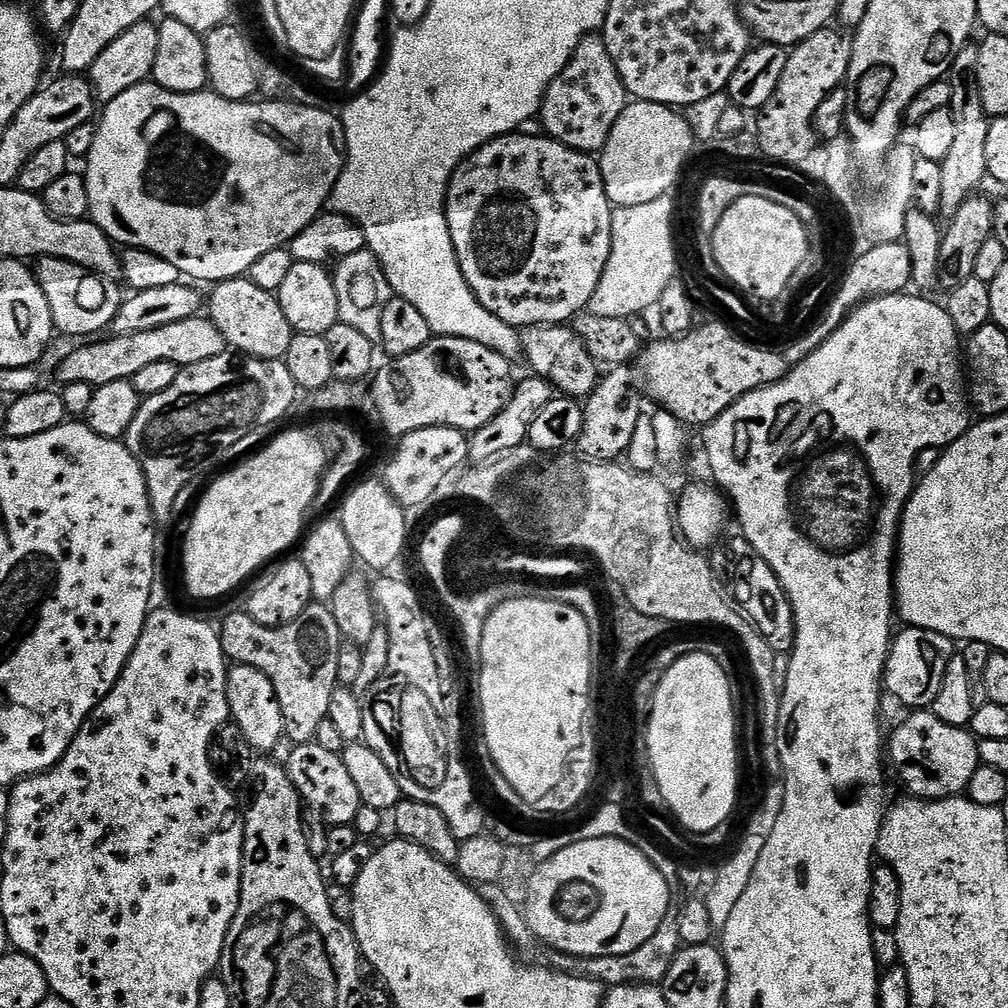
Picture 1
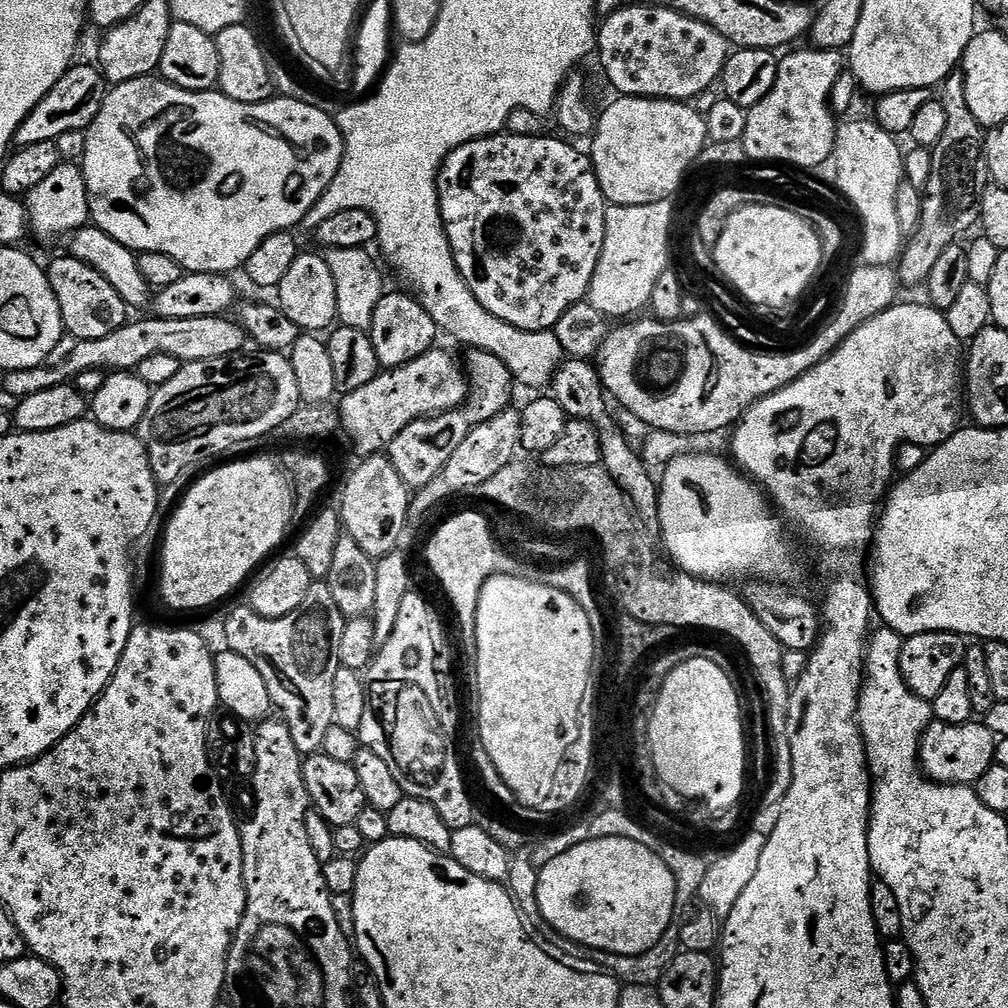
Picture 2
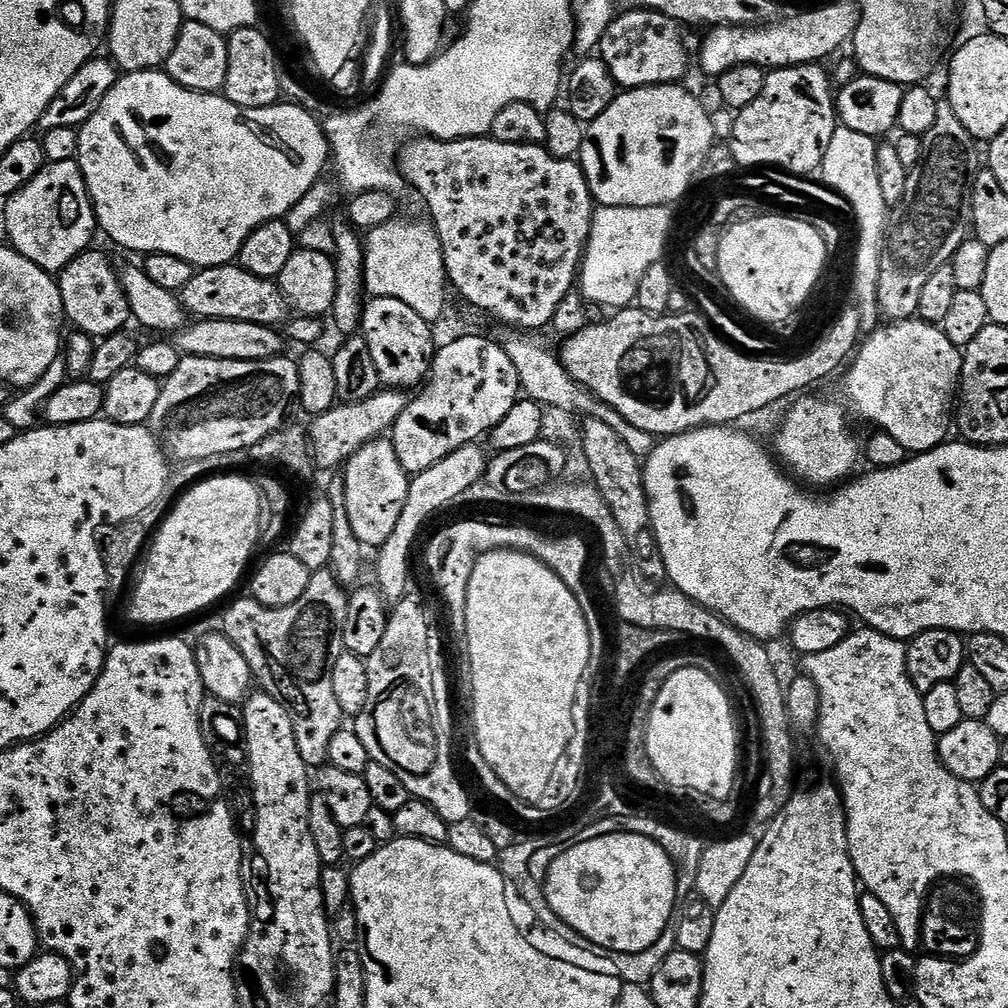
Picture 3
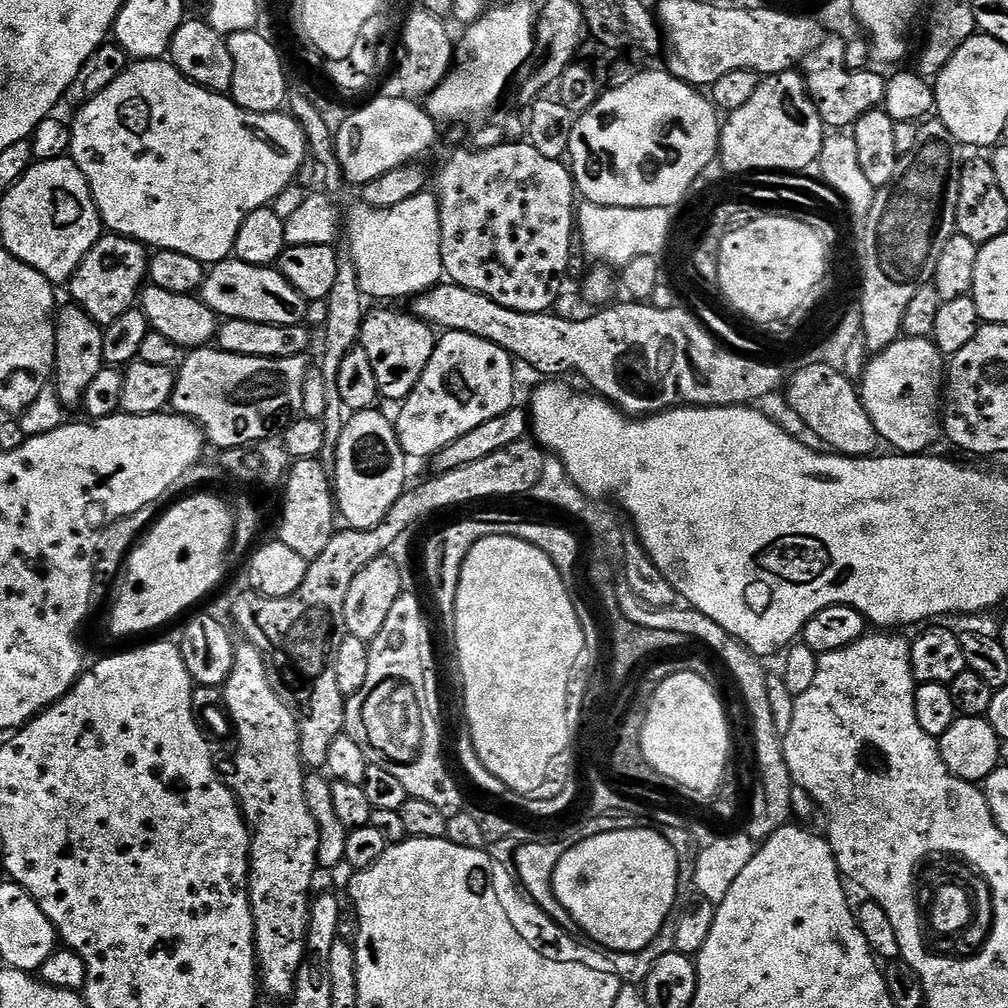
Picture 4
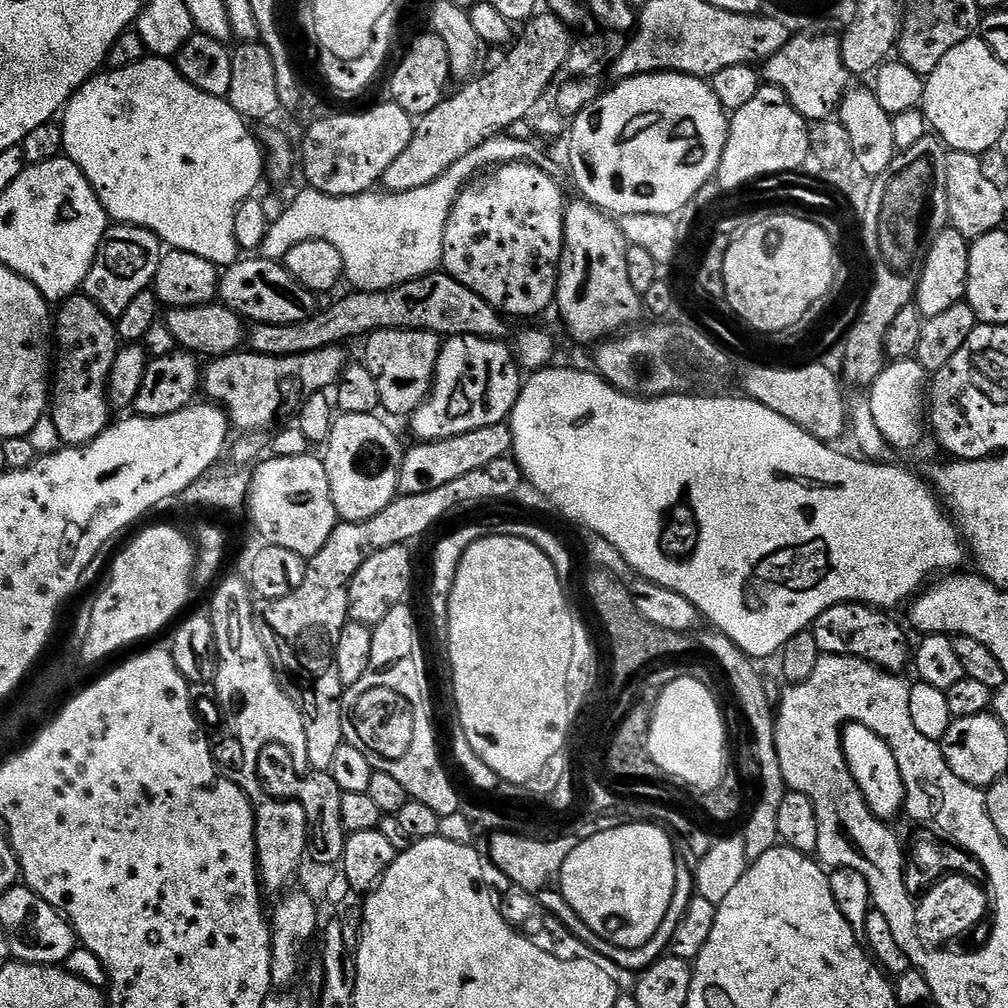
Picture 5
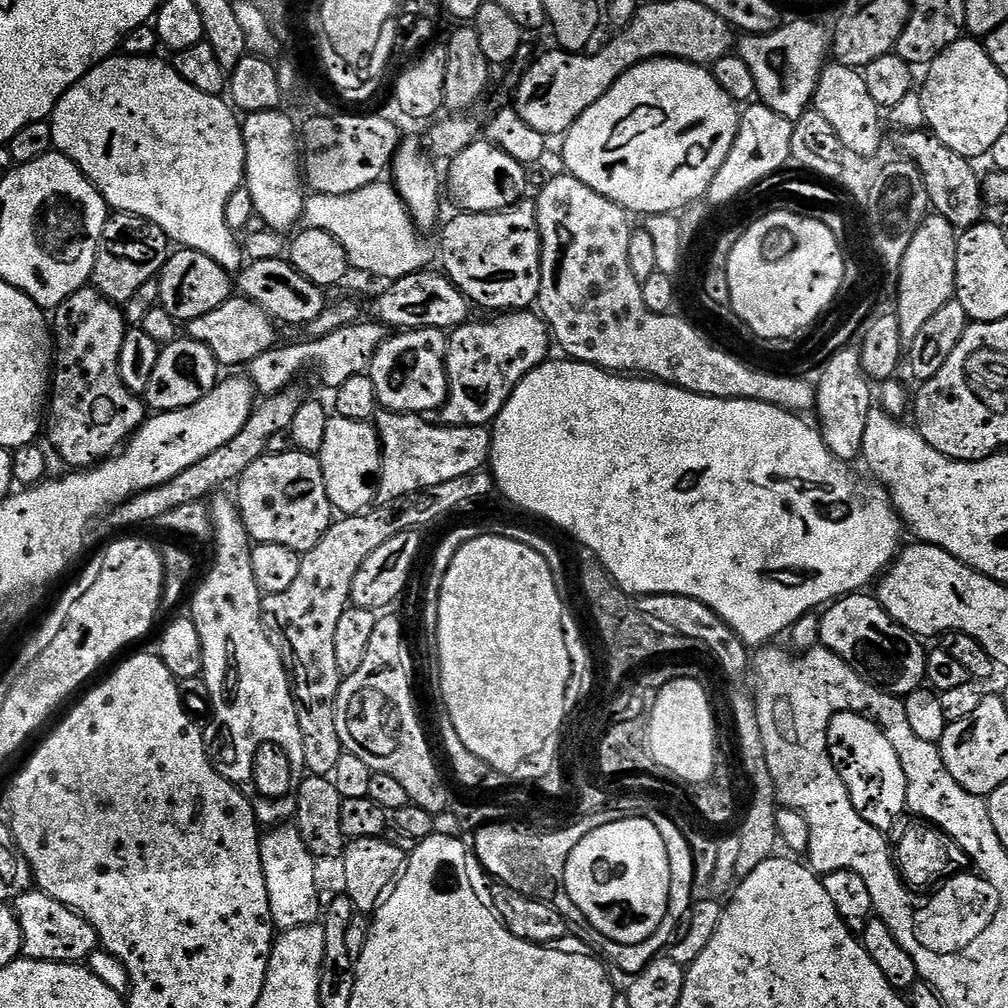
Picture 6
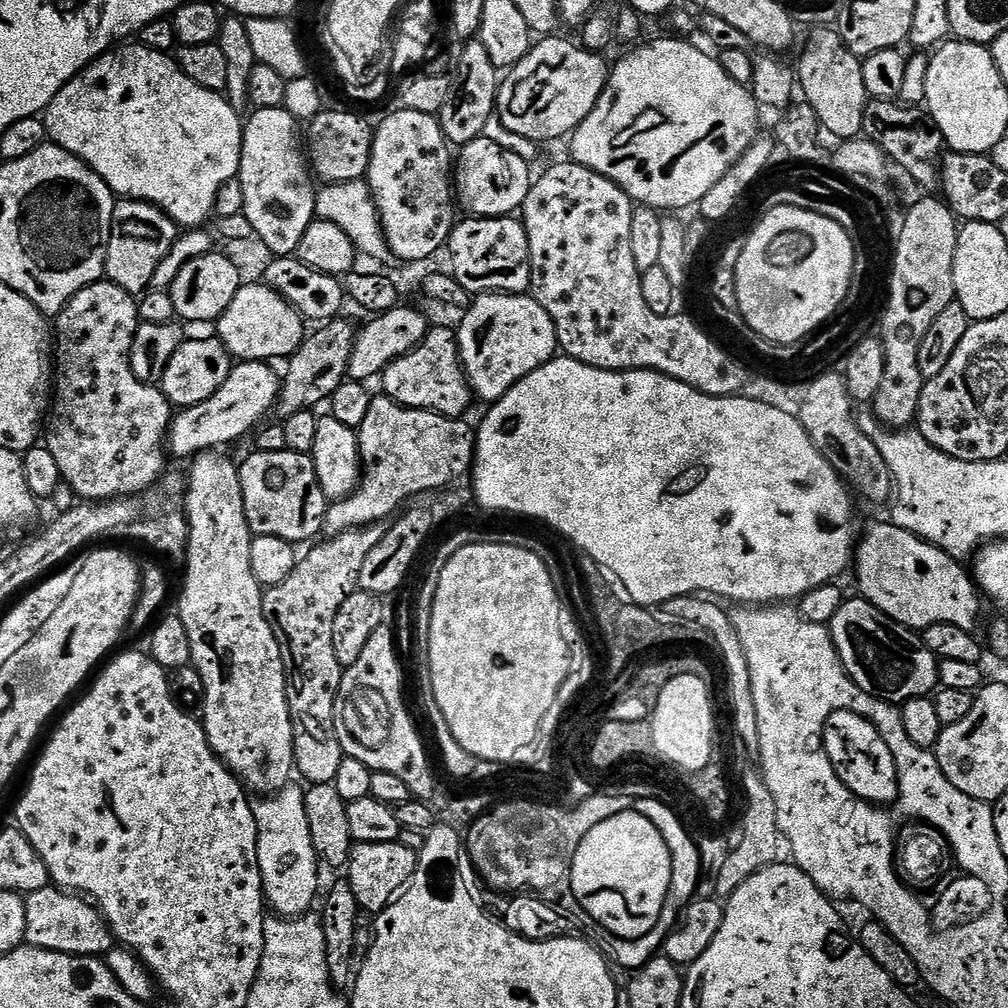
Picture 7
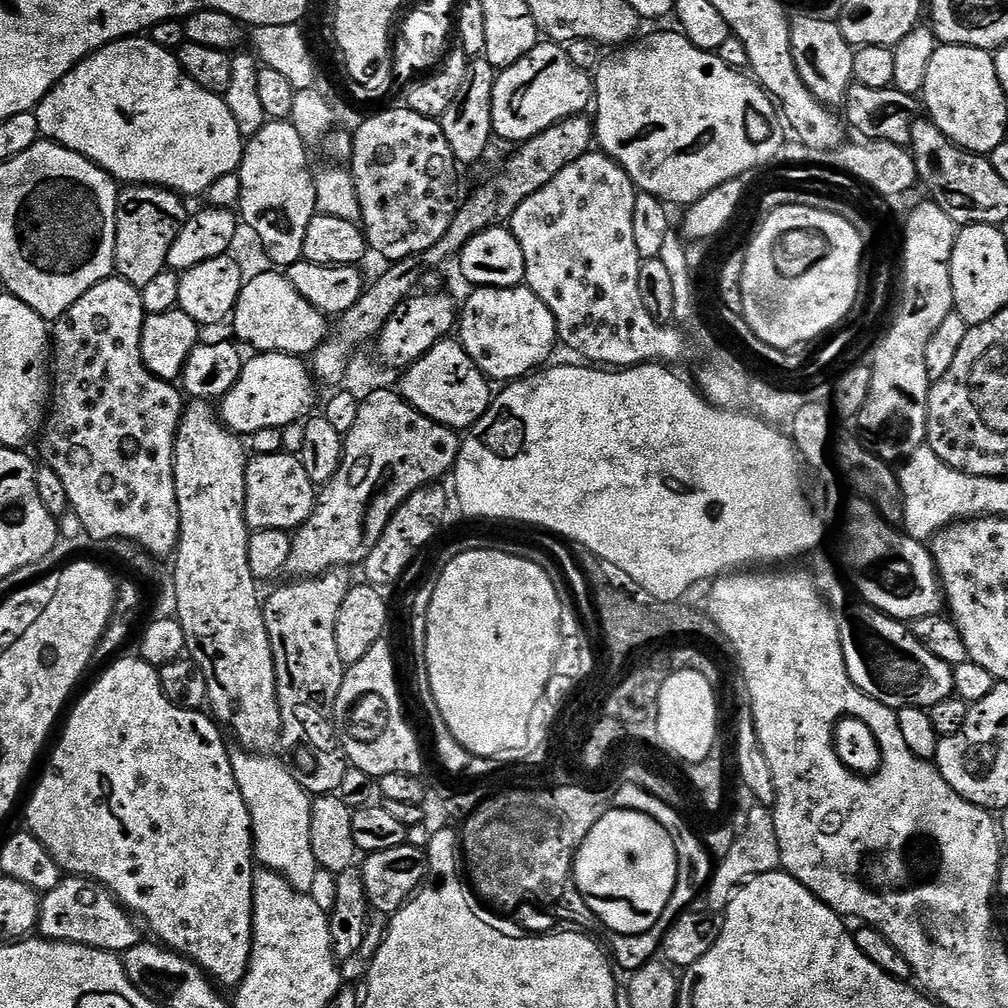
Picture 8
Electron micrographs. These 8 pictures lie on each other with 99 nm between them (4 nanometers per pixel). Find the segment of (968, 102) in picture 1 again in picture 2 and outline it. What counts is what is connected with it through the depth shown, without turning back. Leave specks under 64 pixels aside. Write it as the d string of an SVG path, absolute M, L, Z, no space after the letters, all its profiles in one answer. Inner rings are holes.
M953 74L944 81L938 98L946 110L946 134L932 149L932 169L926 186L922 189L924 201L920 224L907 237L898 259L898 275L901 285L923 285L938 257L961 239L963 232L977 227L980 219L980 199L990 183L987 160L984 157L985 129L970 114L966 106L964 77Z

